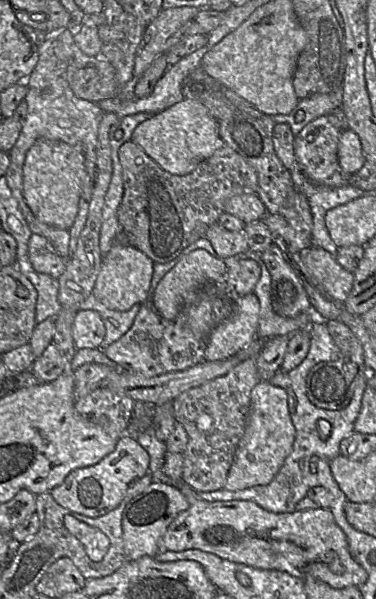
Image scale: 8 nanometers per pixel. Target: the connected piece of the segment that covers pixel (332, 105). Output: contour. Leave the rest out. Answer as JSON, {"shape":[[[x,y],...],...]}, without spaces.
{"shape":[[[338,88],[329,93],[314,94],[301,99],[295,110],[286,115],[272,116],[276,124],[287,124],[297,135],[301,129],[313,119],[340,110],[342,89]]]}

